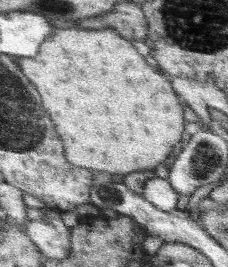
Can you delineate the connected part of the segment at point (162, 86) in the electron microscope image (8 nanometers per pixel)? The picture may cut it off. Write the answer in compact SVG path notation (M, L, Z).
M55 29L51 37L41 43L37 55L31 59L20 57L19 63L25 67L23 75L29 75L29 79L41 87L41 95L45 95L43 107L49 111L51 121L57 123L57 133L63 139L69 163L93 172L106 171L120 179L136 171L155 170L183 135L183 107L169 81L153 71L141 53L114 29Z

